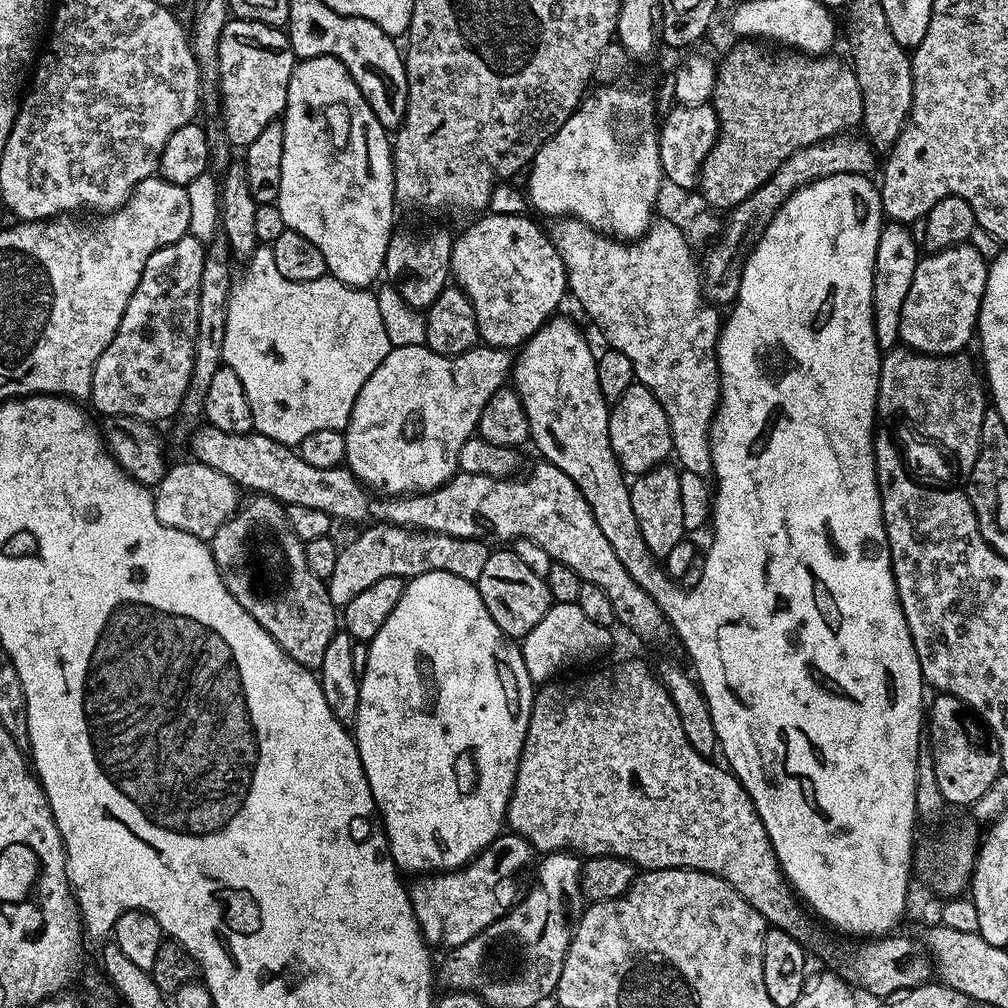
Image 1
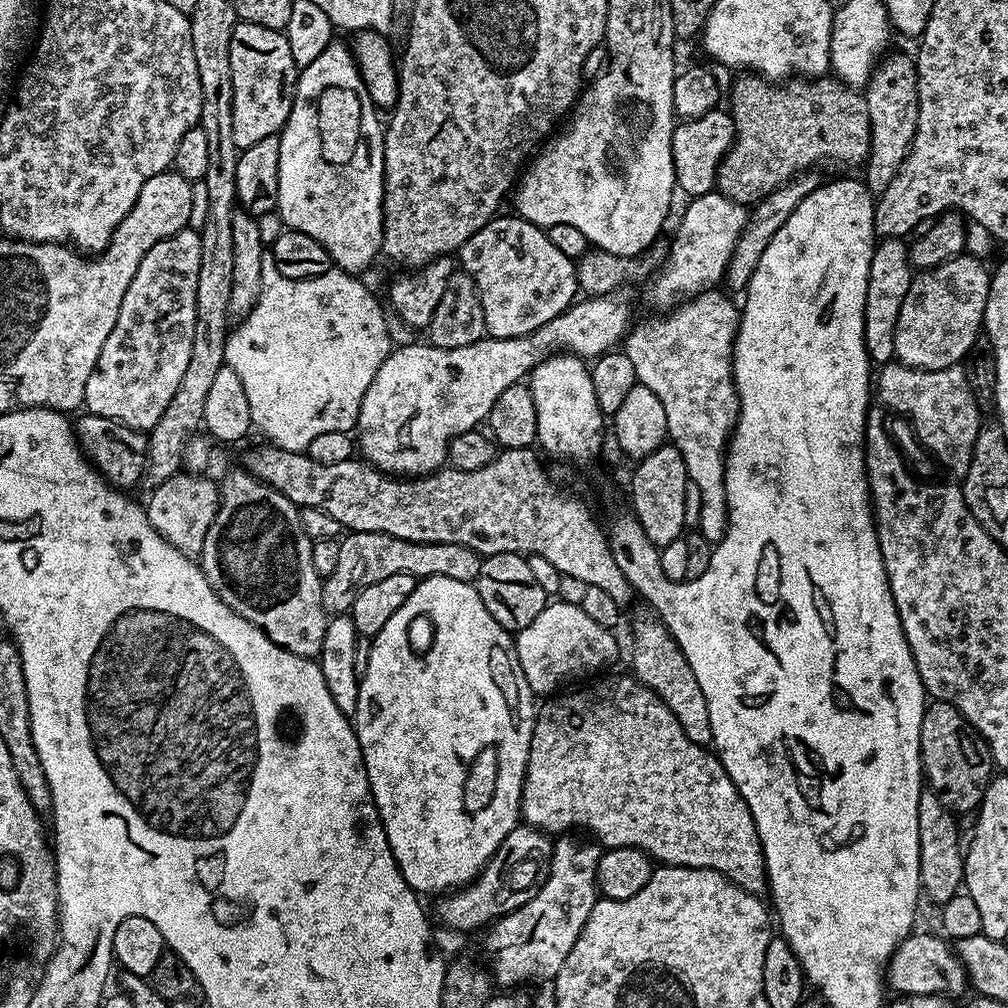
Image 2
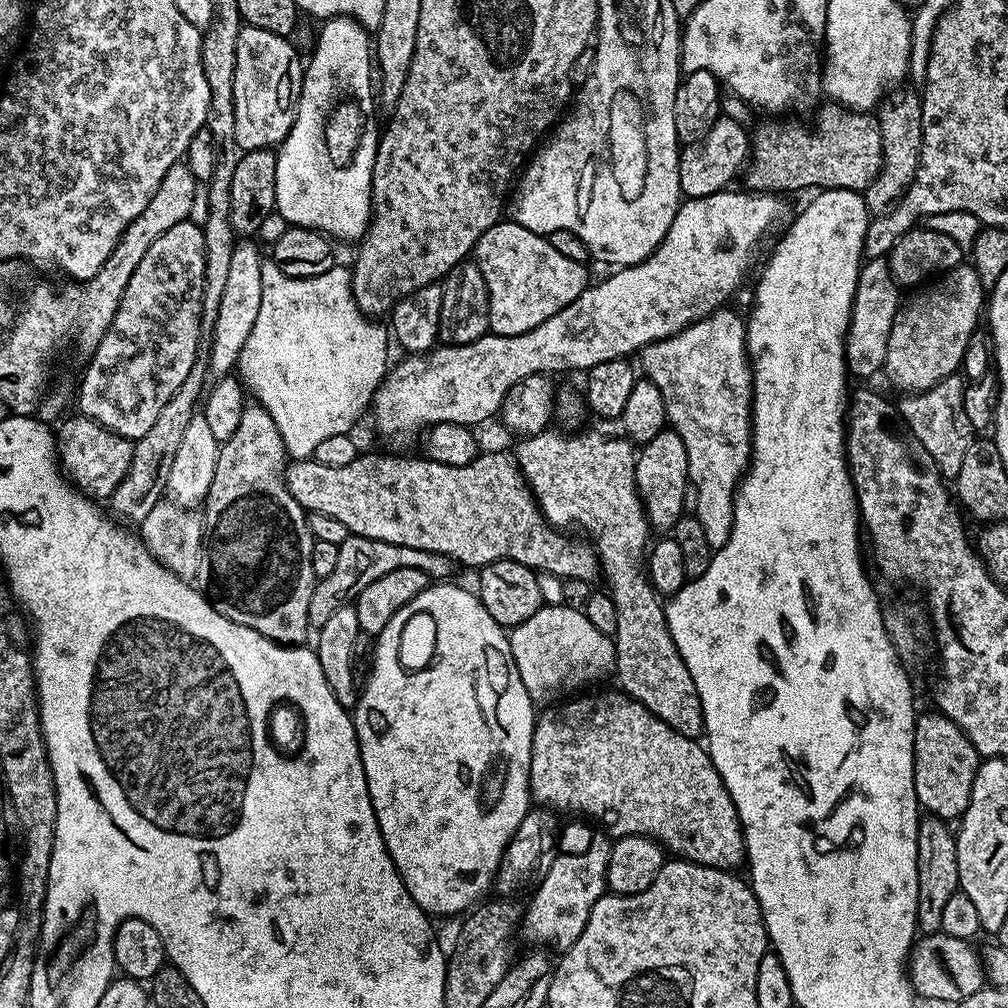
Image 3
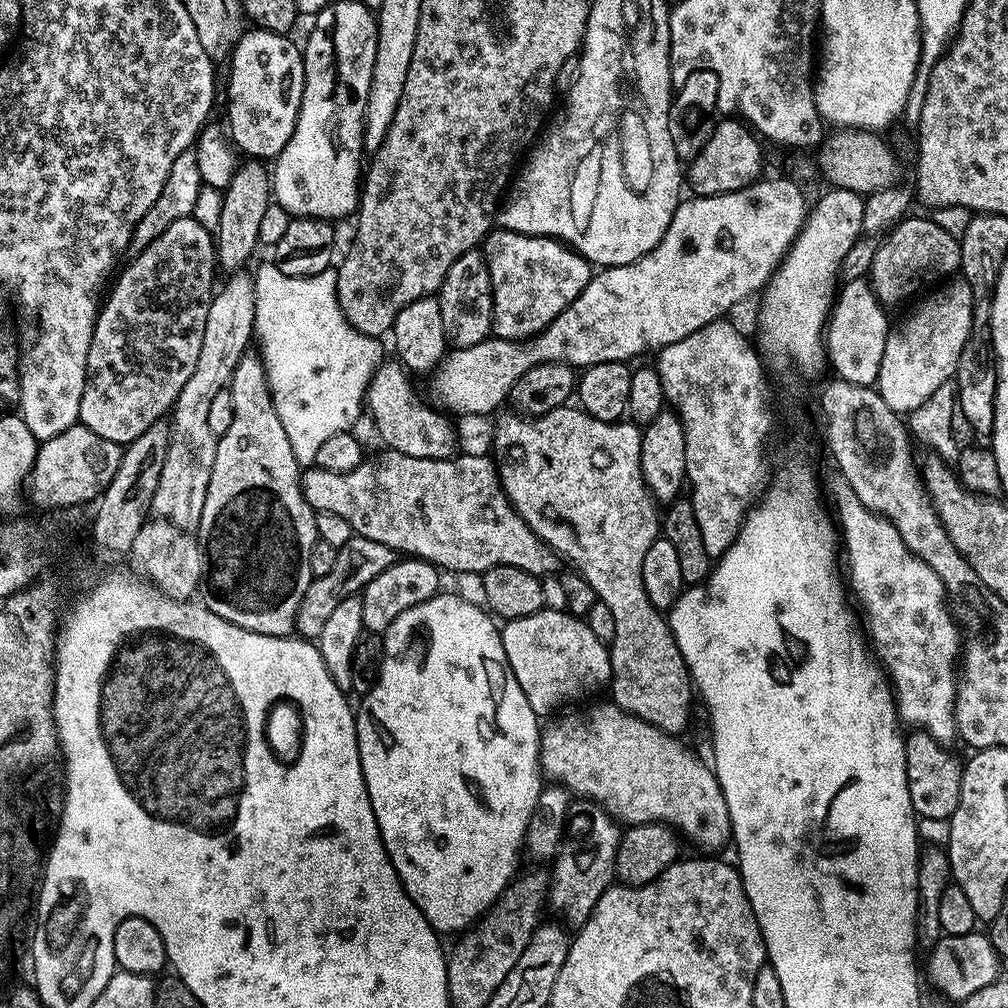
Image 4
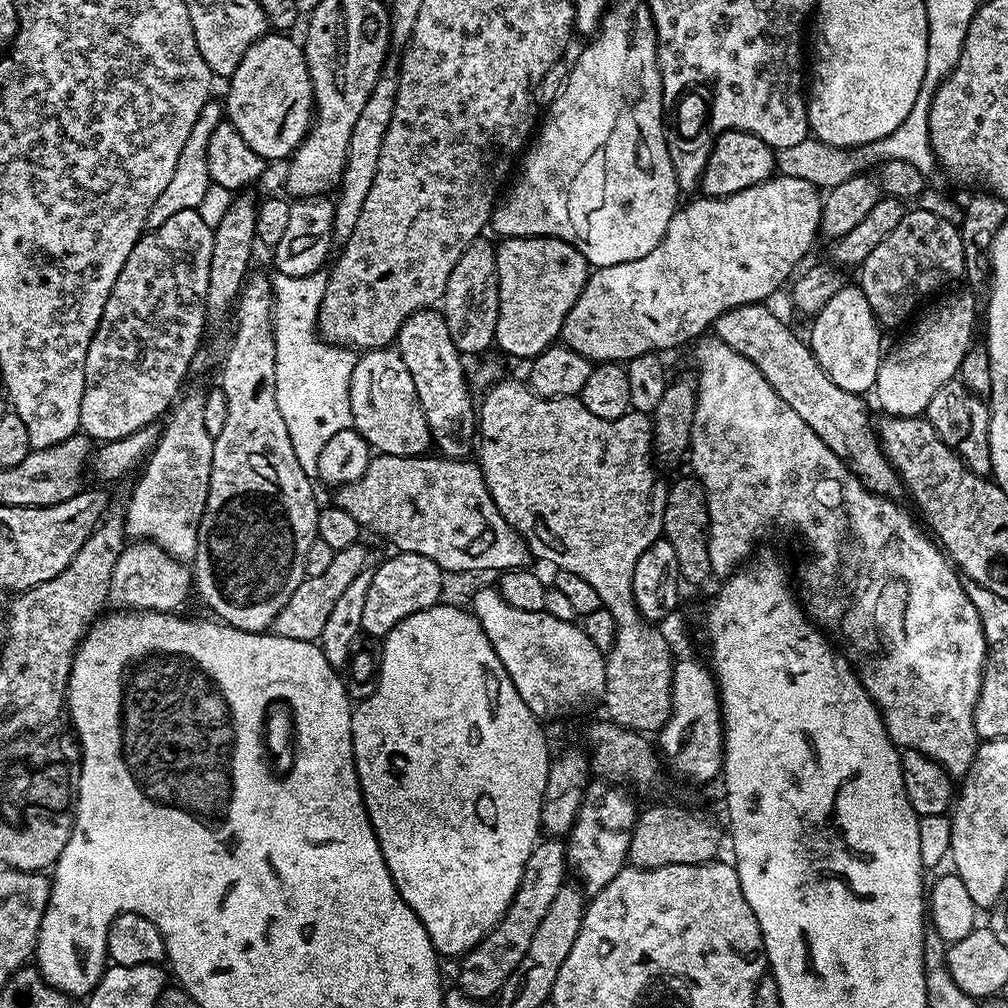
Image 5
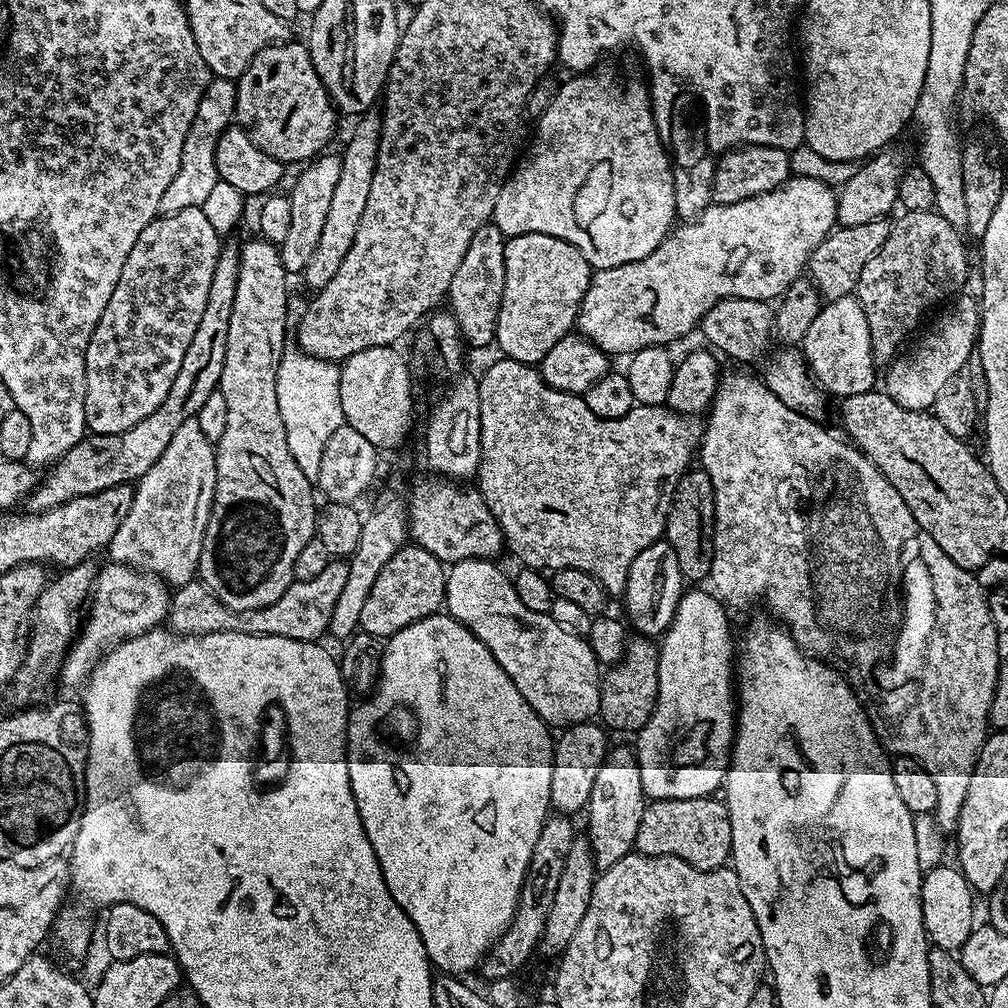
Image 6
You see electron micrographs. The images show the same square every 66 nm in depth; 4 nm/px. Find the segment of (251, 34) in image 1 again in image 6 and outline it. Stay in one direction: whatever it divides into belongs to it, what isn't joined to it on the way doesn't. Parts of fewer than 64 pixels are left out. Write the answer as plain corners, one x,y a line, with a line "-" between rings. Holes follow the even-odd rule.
307,43
269,44
254,54
250,66
236,81
235,123
270,158
285,166
299,165
321,155
336,132
338,109
328,98
314,70

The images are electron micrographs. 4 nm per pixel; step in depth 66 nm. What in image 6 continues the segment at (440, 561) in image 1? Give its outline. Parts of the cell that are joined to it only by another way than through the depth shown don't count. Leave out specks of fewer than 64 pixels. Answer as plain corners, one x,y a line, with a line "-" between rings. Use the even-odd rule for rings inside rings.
344,558
329,559
326,570
318,574
318,578
309,580
293,580
292,585
274,602
265,608
259,608
253,612
231,612
214,594
205,586
204,581
197,578
188,584
179,585
171,593
168,601
167,627
171,631
182,636
205,636
215,632
248,632
251,636
277,636
278,638
290,638
291,640
310,640
313,642
321,639
320,635
325,635
330,626
330,614
334,614
334,602
338,594
342,594
342,586
346,586
346,574
348,573
348,560

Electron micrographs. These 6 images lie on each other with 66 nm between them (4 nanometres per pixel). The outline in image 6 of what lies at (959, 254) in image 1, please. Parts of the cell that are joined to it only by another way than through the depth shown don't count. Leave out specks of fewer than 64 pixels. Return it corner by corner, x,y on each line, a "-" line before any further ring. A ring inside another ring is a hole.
963,296
953,299
943,309
945,312
932,324
932,332
926,333
908,353
905,351
897,355
887,365
888,377
884,384
882,380
882,388
890,398
894,398
894,402
898,402
898,406
906,406
906,410
919,412
931,409
932,403
938,398
938,390
942,390
942,386
946,386
950,378
960,376
964,363
971,356
973,359
980,334
980,305
973,297
971,300
970,297

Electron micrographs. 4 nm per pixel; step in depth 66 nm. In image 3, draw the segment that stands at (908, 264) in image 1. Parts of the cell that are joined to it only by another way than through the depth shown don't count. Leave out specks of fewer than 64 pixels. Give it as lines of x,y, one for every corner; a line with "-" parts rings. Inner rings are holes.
865,259
854,290
852,320
848,323
848,338
844,341
844,357
848,360
848,371
853,377
872,376
883,369
886,346
890,342
890,326
894,326
896,313
902,303
901,289
892,276
887,259

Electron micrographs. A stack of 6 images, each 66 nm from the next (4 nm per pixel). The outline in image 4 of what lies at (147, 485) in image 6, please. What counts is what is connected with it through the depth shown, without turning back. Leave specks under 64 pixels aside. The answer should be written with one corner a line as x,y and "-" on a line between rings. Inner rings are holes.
248,270
231,273
224,285
215,289
212,305
206,314
206,330
202,338
202,351
198,354
198,366
194,374
190,374
190,382
182,386
182,394
178,394
176,403
170,413
170,442
166,450
166,458
162,462
162,470
158,474
158,486
152,495
151,511
161,520
167,520
177,530
194,530
200,525
202,506
206,506
206,494
210,486
210,470
214,466
216,441
218,437
210,430
210,402
218,393
225,391
232,380
232,375
241,357
246,354
249,344
254,338
256,326
256,294
257,281
252,280

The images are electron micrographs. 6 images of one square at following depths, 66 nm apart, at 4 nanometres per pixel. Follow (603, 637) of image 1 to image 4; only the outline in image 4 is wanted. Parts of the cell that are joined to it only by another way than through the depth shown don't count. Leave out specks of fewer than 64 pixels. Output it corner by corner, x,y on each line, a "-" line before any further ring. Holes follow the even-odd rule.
543,607
539,612
526,614
526,618
514,618
500,628
502,646
506,650
506,658
514,678
518,678
518,686
522,686
522,694
526,694
526,702
530,702
530,710
538,718
551,717
555,708
568,704
571,700
580,700
600,687
607,685
612,679
612,654
609,645
590,630
587,619
573,616
565,610
559,612
553,608

